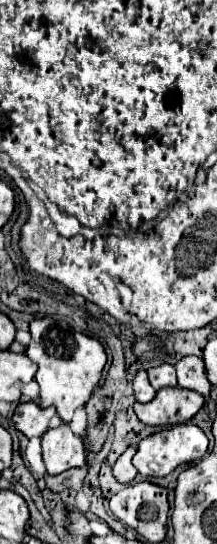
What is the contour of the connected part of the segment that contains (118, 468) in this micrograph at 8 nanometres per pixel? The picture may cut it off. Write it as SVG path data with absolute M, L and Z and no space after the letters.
M129 446L129 450L125 450L125 454L113 464L113 476L115 476L121 484L127 484L127 482L131 482L131 480L137 476L137 470L135 470L133 464L131 464L133 454L135 454L135 446Z

